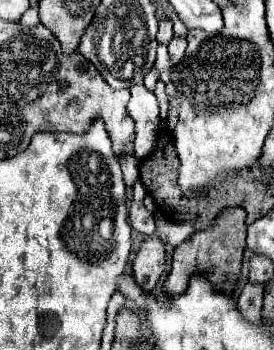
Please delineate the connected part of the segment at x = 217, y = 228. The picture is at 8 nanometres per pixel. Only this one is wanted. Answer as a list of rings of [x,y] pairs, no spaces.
[[[241,207],[225,209],[217,221],[205,231],[195,231],[189,239],[185,239],[181,245],[175,247],[173,251],[173,269],[165,281],[165,291],[169,295],[181,295],[187,289],[189,277],[197,271],[209,273],[209,281],[213,281],[217,291],[223,293],[233,293],[239,271],[241,271],[241,259],[243,259],[243,249],[245,249],[245,211]]]

